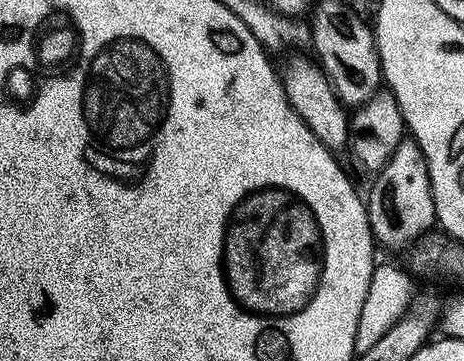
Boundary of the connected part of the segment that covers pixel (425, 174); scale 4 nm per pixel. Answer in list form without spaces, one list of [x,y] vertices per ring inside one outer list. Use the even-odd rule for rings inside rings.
[[[404,140],[392,152],[388,164],[383,170],[377,171],[374,187],[368,194],[368,213],[370,215],[370,230],[374,233],[374,241],[379,247],[387,246],[390,250],[409,248],[424,234],[429,234],[435,229],[436,219],[434,217],[434,193],[430,183],[428,164],[424,160],[424,152],[413,140]]]

